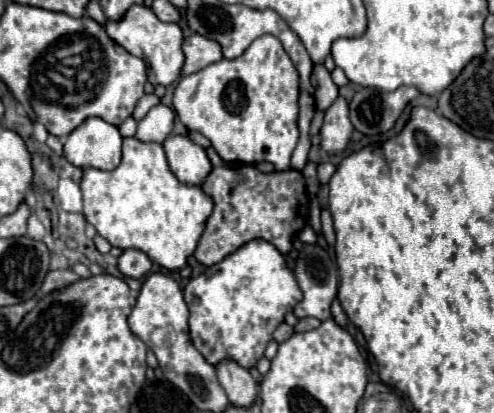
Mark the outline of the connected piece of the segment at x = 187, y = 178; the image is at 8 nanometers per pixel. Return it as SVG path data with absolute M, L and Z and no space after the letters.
M181 135L167 137L163 147L175 177L185 185L201 187L201 181L205 181L209 169L213 169L207 151L195 145L189 137L181 137Z

